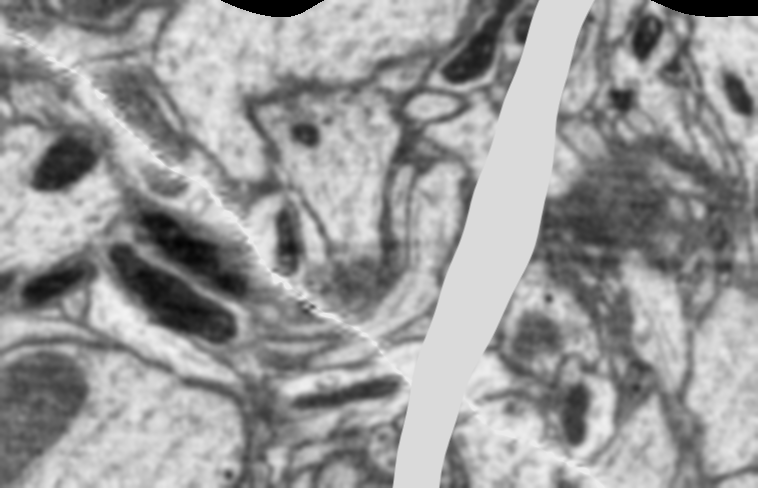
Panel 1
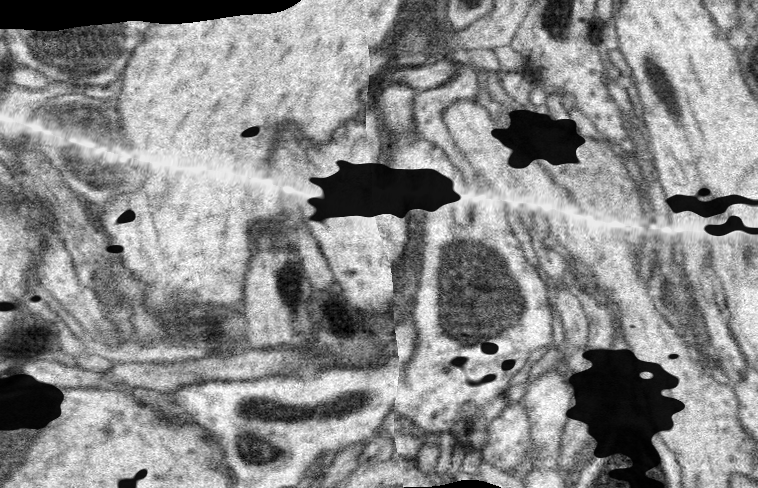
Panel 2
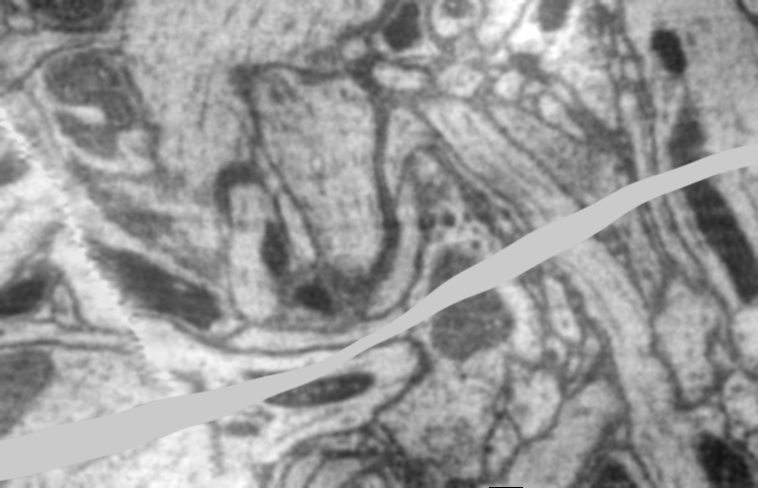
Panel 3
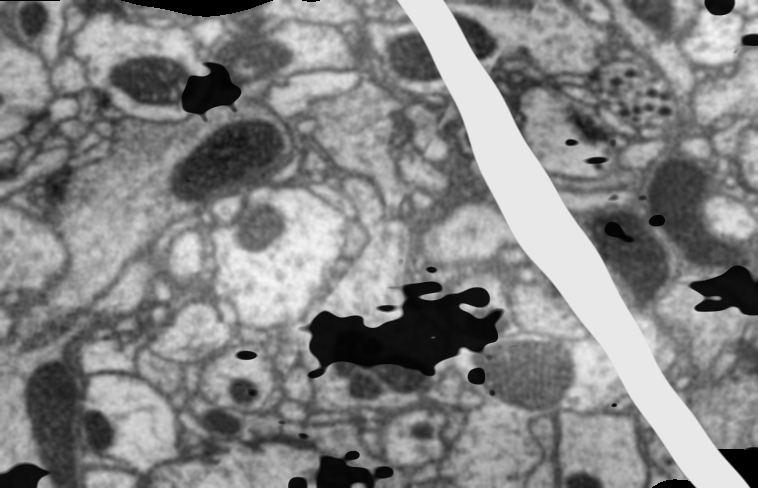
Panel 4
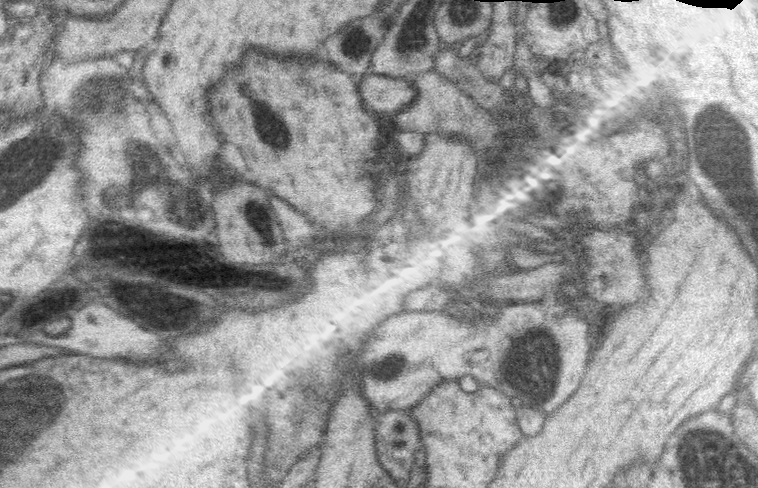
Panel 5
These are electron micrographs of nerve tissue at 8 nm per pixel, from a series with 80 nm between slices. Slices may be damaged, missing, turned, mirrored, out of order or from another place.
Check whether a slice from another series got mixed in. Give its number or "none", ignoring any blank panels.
4

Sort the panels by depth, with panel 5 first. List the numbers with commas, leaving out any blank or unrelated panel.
5, 1, 3, 2

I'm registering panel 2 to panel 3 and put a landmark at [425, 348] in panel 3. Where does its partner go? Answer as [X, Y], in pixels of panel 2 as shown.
[435, 328]

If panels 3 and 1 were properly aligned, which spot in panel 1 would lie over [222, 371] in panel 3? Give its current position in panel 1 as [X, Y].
[242, 394]

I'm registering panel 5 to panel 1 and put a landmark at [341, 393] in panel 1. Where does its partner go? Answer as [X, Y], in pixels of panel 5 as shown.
[336, 376]

